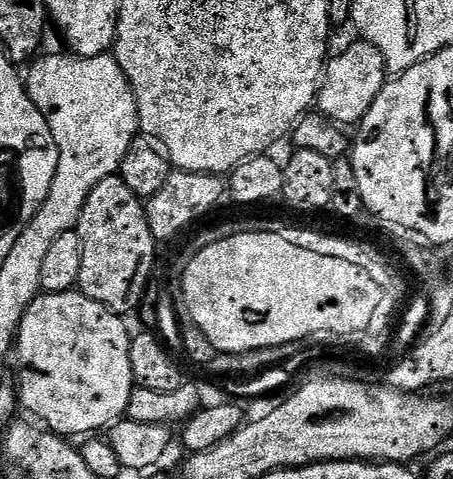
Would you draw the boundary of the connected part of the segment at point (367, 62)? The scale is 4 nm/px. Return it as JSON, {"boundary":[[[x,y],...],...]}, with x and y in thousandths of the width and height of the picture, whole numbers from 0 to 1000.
{"boundary":[[[795,81],[770,106],[724,125],[713,146],[713,175],[704,182],[702,234],[751,265],[790,263],[857,167],[854,127],[841,106]]]}

